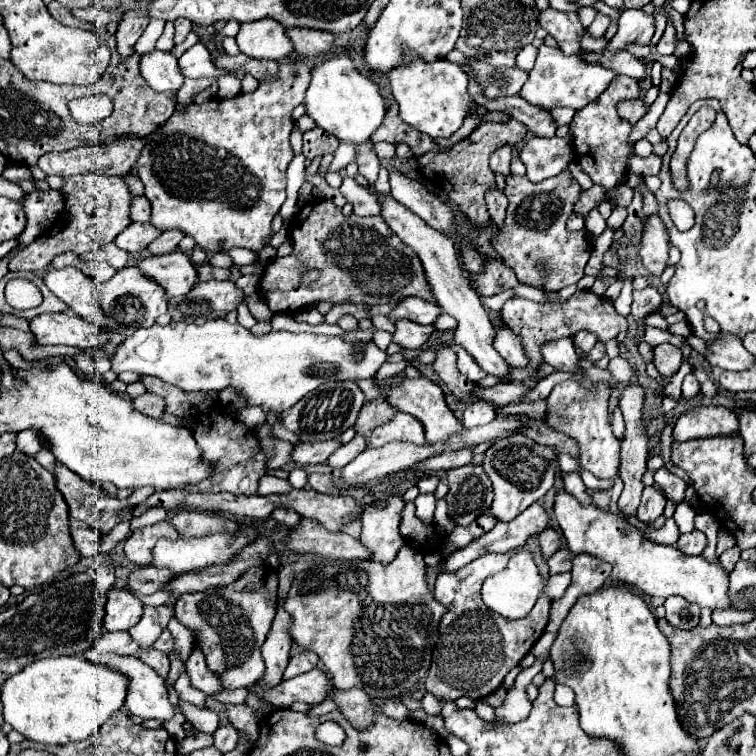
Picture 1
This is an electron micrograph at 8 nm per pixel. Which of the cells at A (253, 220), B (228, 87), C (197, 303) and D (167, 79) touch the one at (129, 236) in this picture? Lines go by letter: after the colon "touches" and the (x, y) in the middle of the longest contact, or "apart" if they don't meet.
A: touches (155, 227)
B: apart
C: apart
D: apart

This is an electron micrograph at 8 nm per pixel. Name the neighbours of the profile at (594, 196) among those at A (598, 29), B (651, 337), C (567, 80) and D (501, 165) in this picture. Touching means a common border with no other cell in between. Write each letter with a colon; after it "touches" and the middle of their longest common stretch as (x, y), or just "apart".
A: apart
B: apart
C: apart
D: apart

